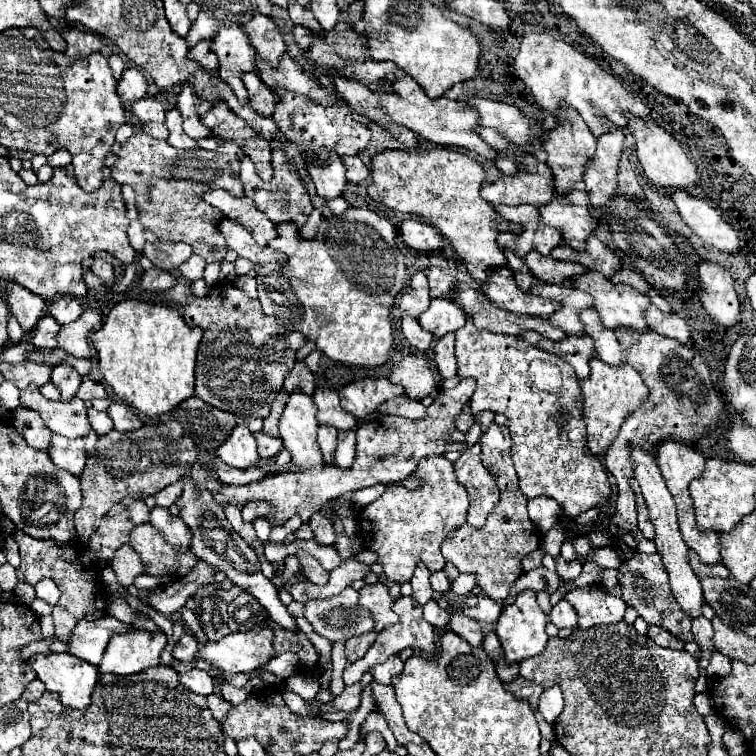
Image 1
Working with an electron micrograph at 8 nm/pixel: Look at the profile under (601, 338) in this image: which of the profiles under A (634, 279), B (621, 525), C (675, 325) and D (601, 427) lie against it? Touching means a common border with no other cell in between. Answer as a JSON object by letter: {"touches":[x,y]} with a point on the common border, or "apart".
{"A":"apart","B":{"touches":[619,346]},"C":"apart","D":{"touches":[608,363]}}

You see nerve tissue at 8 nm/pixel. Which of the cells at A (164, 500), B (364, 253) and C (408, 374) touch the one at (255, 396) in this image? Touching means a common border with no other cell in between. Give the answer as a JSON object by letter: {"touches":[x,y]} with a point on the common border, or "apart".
{"A":"apart","B":{"touches":[278,322]},"C":"apart"}

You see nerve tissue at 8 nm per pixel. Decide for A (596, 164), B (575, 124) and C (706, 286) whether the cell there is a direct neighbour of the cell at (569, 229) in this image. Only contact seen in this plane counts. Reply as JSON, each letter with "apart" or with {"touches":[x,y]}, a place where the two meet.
{"A":{"touches":[587,195]},"B":{"touches":[568,192]},"C":"apart"}

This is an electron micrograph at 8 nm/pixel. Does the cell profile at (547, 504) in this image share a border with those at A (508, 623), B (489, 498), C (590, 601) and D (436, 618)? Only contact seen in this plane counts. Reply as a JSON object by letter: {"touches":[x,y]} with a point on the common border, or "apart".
{"A":"apart","B":"apart","C":"apart","D":"apart"}

